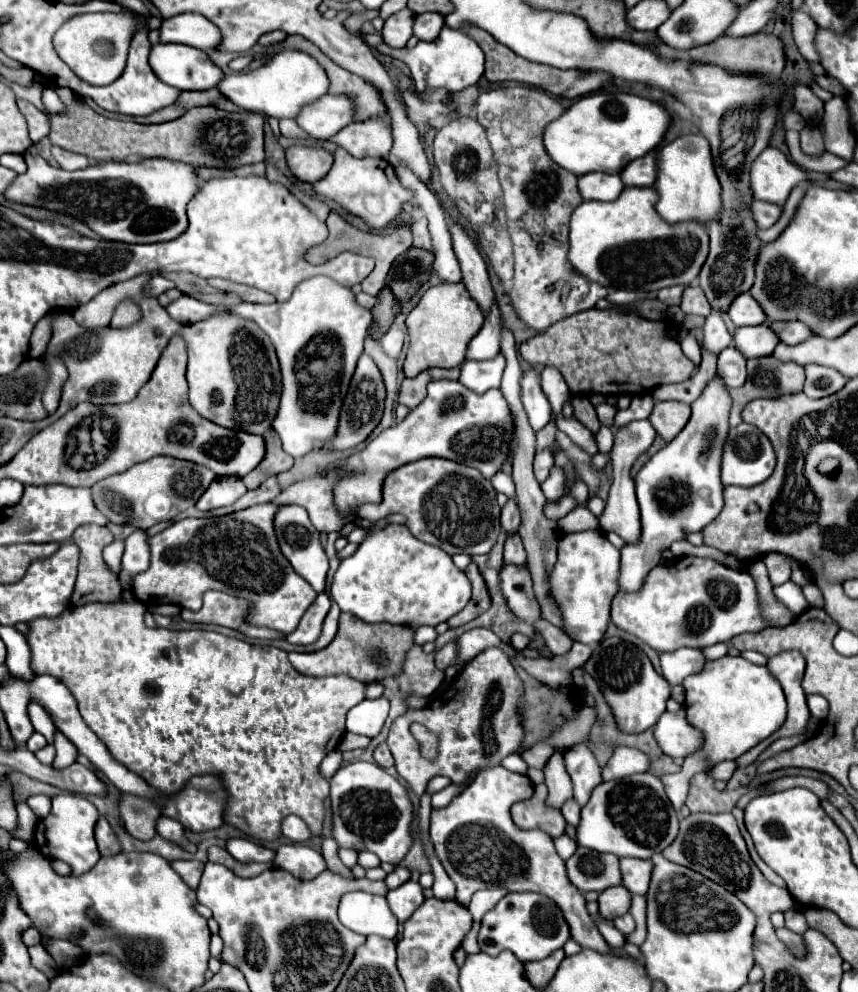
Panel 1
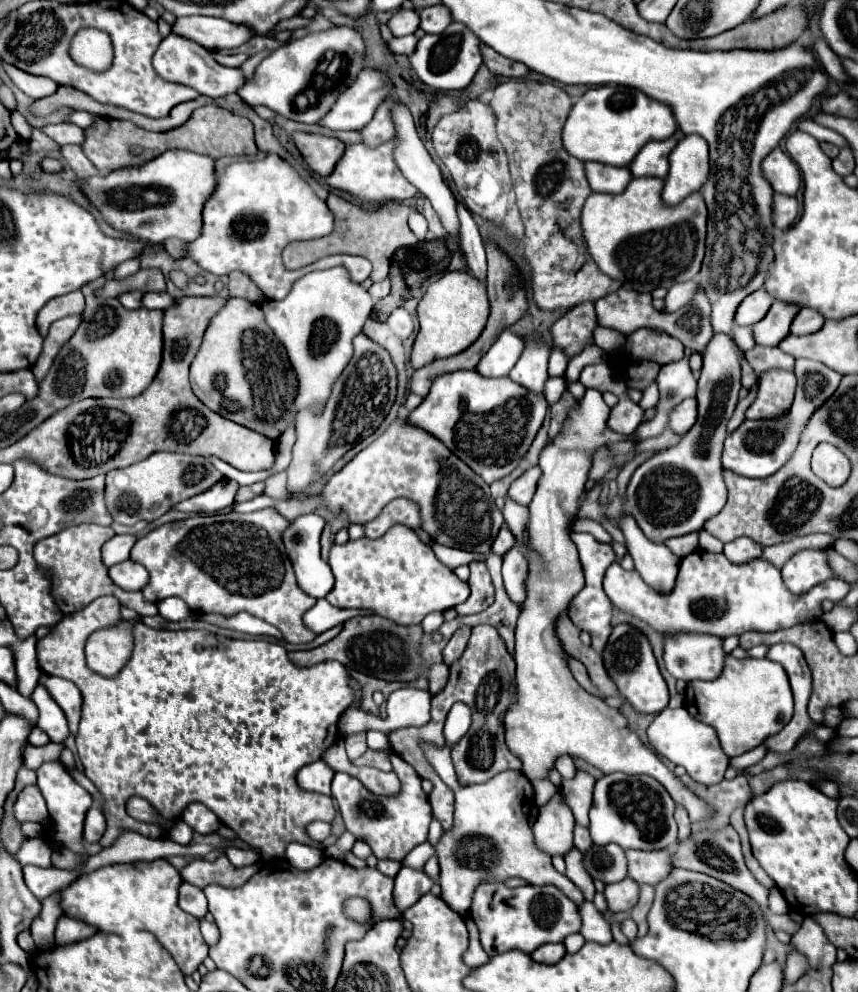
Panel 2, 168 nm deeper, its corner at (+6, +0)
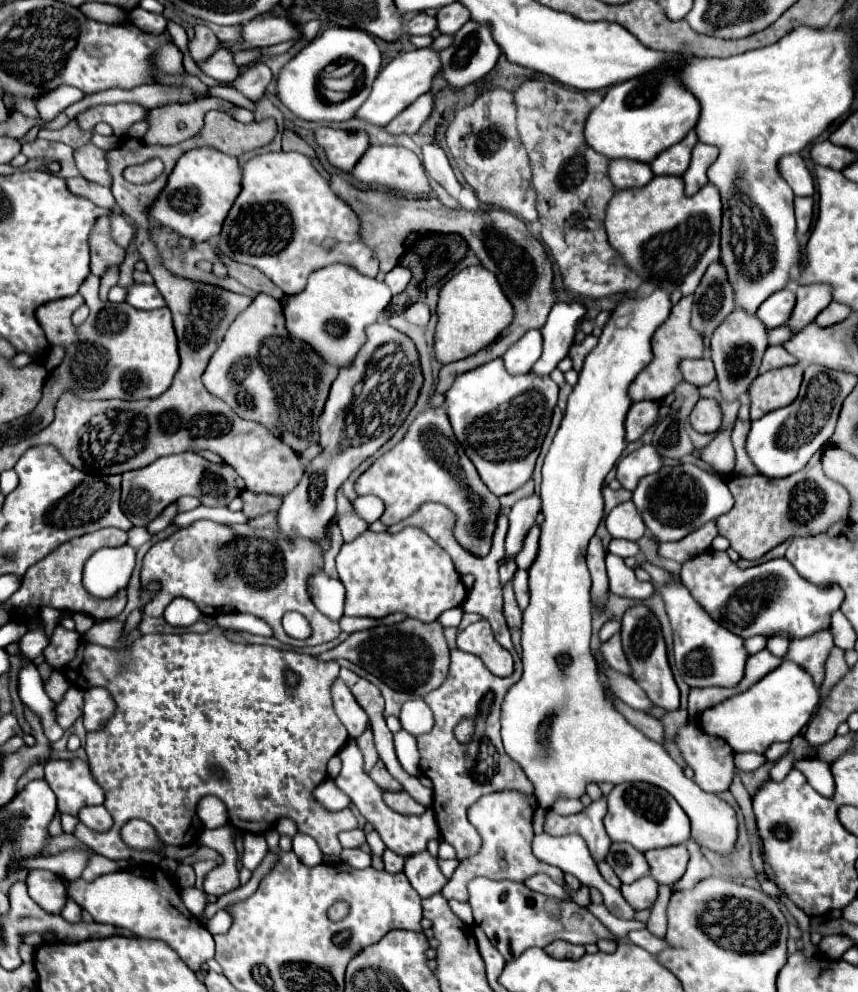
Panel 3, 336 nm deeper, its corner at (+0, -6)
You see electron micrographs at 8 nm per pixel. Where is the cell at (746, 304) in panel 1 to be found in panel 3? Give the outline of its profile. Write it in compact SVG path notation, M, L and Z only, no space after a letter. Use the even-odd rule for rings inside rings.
M782 289L782 291L776 291L768 301L764 301L758 311L756 311L756 317L764 323L764 327L768 329L774 329L774 327L780 327L788 321L790 313L792 313L792 307L796 303L796 295L792 289Z

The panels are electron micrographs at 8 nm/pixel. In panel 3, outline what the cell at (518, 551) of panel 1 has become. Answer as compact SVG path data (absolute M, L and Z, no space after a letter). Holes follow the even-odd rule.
M518 569L512 579L512 585L514 585L514 595L518 601L518 607L526 609L526 605L528 605L528 571Z

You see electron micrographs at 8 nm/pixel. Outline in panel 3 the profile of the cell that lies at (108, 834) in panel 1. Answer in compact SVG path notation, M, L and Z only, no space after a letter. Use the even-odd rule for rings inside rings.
M96 805L96 807L84 807L78 815L78 819L90 829L90 831L96 831L96 833L104 833L112 827L112 817L110 813L102 807L102 805Z

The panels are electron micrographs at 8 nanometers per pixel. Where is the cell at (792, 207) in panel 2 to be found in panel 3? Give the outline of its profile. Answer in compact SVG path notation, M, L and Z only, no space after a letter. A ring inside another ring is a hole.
M796 197L794 209L796 209L796 235L802 239L808 235L812 223L812 211L814 211L812 197Z

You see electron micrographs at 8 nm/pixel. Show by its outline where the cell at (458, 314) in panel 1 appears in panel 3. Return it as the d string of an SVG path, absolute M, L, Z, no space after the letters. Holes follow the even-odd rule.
M478 265L462 269L440 289L436 315L438 323L434 333L434 357L446 365L470 357L490 345L500 331L512 323L512 305L502 293L496 277Z

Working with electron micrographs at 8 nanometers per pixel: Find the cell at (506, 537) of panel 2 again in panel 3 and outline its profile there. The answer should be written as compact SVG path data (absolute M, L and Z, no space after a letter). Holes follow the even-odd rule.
M506 557L506 559L504 559L504 563L500 565L500 579L502 579L502 583L510 581L510 579L514 577L516 569L518 569L518 567L516 567L514 559L512 559L512 557Z

